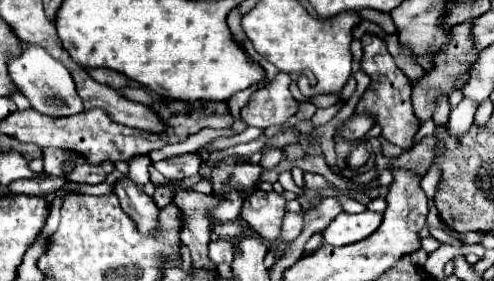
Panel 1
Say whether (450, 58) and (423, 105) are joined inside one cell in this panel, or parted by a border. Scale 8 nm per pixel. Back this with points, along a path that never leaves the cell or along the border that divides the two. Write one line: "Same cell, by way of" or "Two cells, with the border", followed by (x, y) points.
Same cell, by way of (442, 75)

